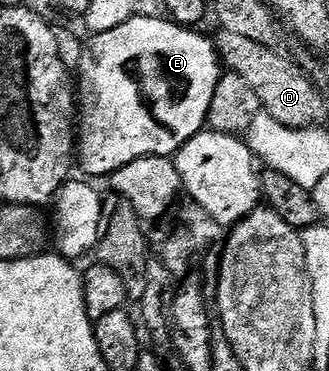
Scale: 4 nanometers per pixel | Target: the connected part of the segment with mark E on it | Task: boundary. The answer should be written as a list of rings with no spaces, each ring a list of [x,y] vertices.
[[[132,16],[119,27],[110,31],[94,34],[83,46],[82,59],[77,70],[77,163],[86,172],[86,176],[95,178],[110,176],[121,167],[138,157],[174,156],[189,139],[204,132],[209,115],[209,103],[213,103],[213,91],[221,76],[221,60],[216,42],[211,37],[202,37],[194,28],[176,24],[168,18]]]

